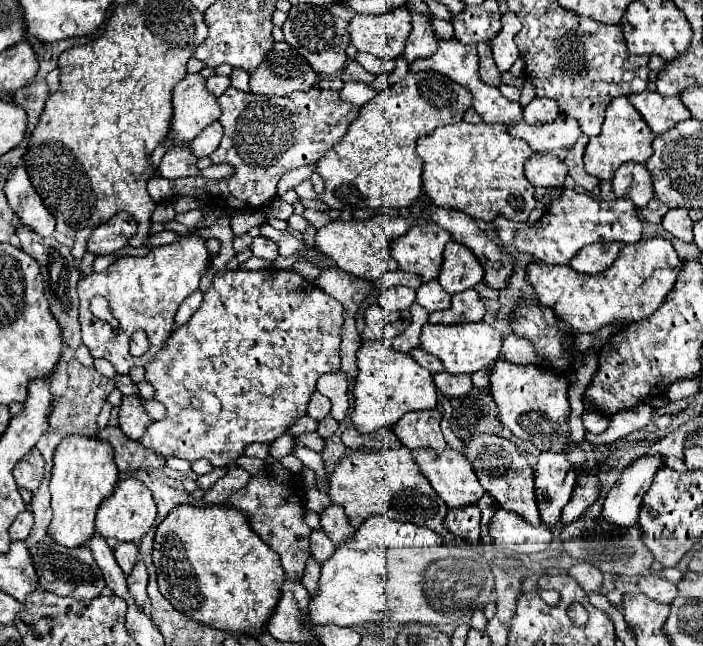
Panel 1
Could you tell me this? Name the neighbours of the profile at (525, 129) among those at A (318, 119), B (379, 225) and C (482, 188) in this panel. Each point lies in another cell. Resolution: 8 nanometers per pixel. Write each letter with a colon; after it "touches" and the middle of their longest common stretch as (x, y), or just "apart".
A: apart
B: apart
C: touches (519, 137)

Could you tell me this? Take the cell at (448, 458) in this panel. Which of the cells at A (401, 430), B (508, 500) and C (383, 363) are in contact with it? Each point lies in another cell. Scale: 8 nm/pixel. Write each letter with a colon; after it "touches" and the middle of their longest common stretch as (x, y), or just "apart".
A: touches (430, 450)
B: touches (474, 471)
C: apart

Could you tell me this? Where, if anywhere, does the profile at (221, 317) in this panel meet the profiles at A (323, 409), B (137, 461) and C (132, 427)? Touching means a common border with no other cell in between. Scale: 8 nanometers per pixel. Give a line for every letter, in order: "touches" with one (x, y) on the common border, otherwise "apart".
A: touches (309, 400)
B: touches (153, 449)
C: touches (146, 428)

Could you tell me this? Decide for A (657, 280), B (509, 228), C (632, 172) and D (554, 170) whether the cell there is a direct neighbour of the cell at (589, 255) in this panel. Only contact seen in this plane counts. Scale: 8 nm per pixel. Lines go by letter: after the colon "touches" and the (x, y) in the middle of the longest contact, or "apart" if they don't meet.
A: touches (601, 271)
B: touches (592, 244)
C: apart
D: apart

